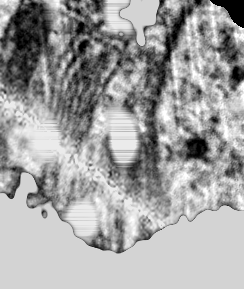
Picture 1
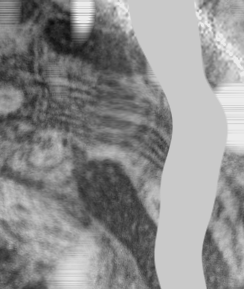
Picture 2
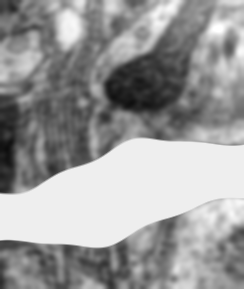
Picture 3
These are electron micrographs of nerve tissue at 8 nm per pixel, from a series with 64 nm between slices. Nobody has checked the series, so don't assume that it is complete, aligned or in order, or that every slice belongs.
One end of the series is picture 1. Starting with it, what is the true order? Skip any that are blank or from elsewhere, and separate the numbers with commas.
1, 2, 3

